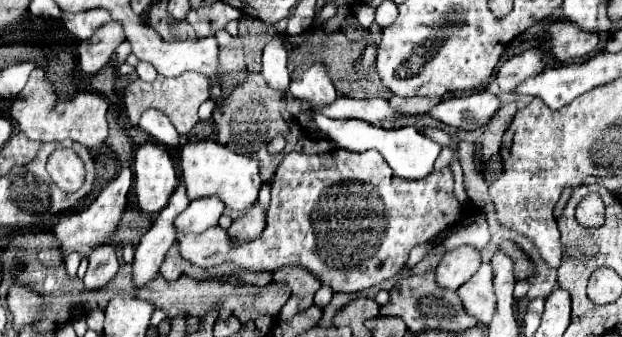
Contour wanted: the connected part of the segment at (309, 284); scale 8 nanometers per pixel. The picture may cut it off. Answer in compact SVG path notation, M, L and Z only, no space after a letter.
M282 267L282 269L276 269L274 271L274 281L276 283L286 283L292 289L290 299L286 301L286 305L278 313L280 321L292 319L294 313L300 313L300 311L306 311L308 307L312 307L312 297L322 285L304 267Z

